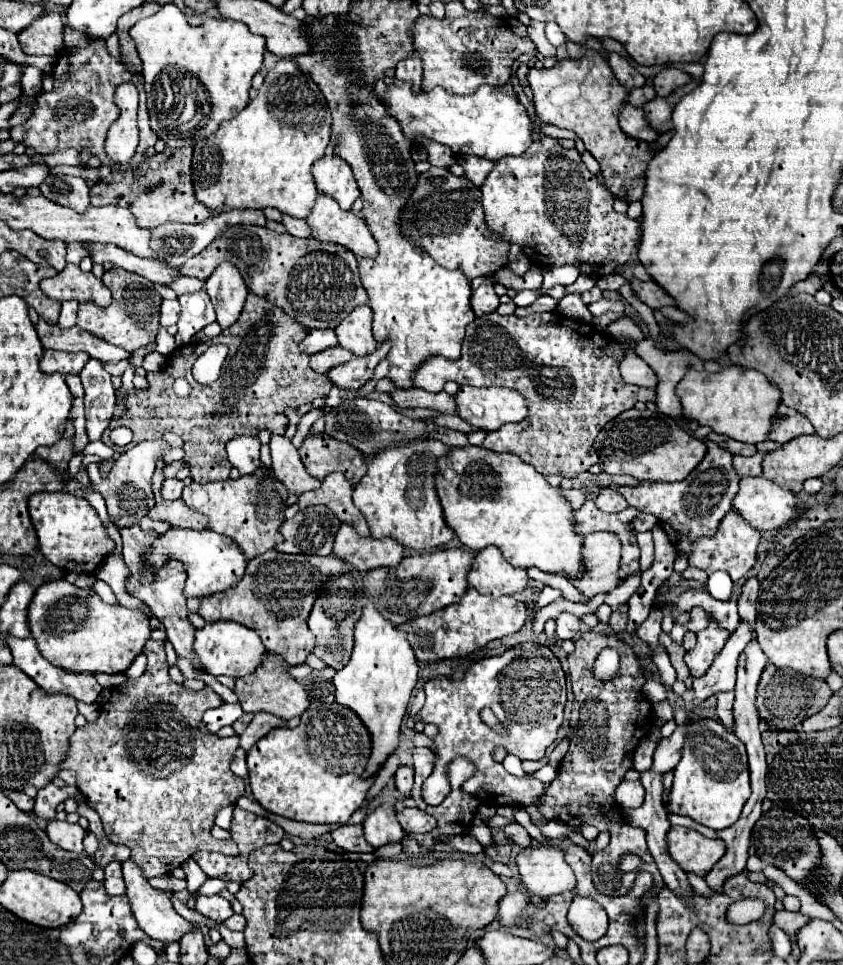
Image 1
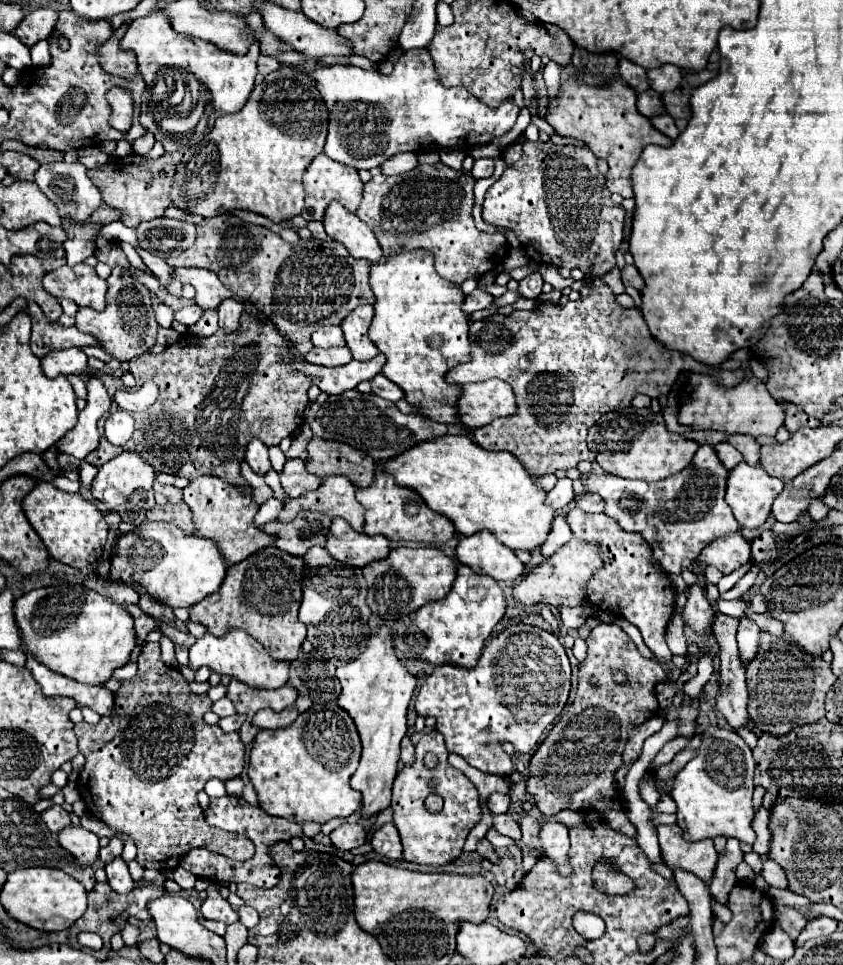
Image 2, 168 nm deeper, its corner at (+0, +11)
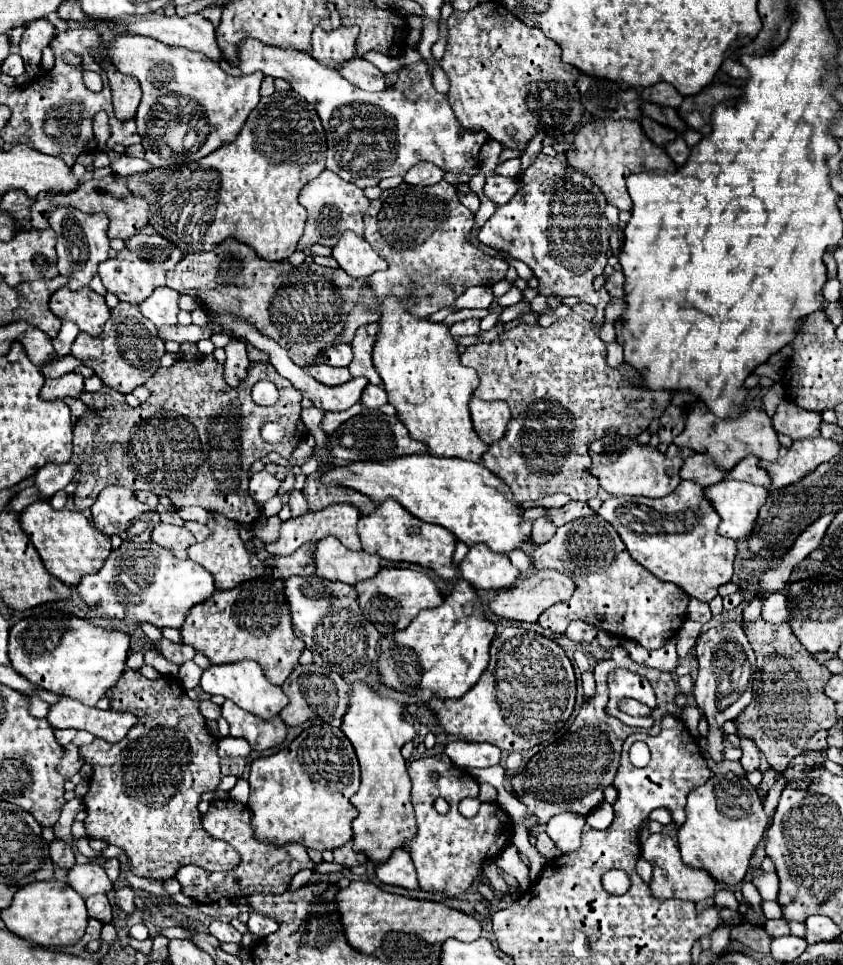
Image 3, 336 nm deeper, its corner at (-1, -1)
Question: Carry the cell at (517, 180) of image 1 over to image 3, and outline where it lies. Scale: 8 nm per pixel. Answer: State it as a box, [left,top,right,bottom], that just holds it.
[479,153,613,317]

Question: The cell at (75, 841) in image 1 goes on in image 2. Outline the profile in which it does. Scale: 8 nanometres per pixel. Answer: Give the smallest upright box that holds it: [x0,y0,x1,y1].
[58,825,98,867]

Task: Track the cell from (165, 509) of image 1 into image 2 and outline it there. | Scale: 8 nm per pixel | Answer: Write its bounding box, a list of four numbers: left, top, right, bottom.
[146,503,194,533]

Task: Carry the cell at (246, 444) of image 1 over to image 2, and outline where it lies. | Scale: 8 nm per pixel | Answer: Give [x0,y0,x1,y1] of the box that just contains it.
[246,439,272,475]

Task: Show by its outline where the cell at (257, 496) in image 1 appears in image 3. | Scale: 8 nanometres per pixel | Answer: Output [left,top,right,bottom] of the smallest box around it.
[187,513,269,589]

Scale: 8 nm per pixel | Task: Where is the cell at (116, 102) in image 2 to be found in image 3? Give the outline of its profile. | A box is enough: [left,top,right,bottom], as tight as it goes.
[93,111,111,151]

